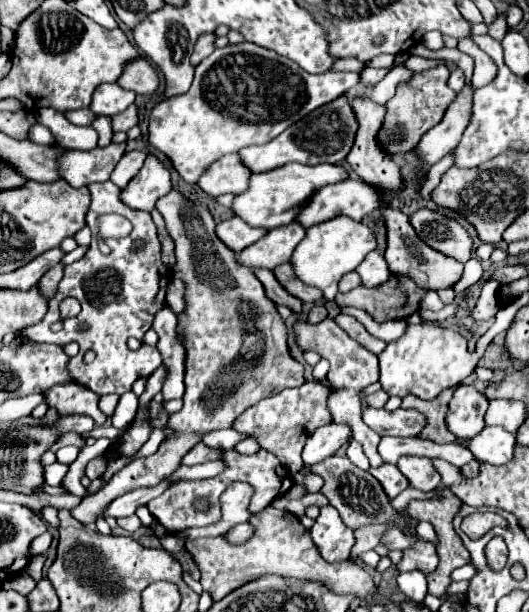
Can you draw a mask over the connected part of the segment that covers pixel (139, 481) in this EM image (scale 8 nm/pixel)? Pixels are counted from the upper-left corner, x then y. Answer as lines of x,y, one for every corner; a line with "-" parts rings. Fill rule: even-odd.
178,190
158,198
156,208
162,212
166,228
176,244
174,276
186,282
186,312
178,320
178,330
186,336
184,406
180,412
170,414
168,426
174,432
166,436
152,456
132,460
118,470
104,488
88,494
70,510
82,524
92,524
114,498
140,486
156,486
168,478
180,466
184,454
188,454
204,434
230,428
254,402
278,394
284,388
304,384
304,366
290,356
288,328
282,316
274,302
266,298
254,272
238,264
236,252
214,234
216,222
210,210
190,202
-
250,362
256,362
256,366
252,368

